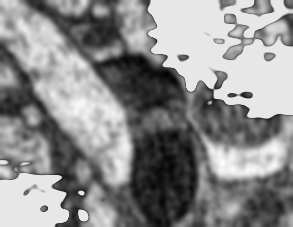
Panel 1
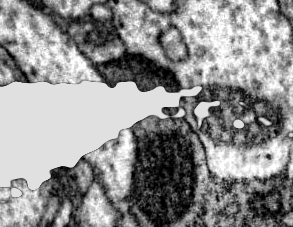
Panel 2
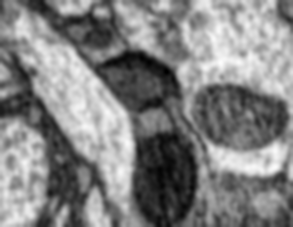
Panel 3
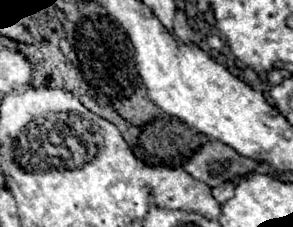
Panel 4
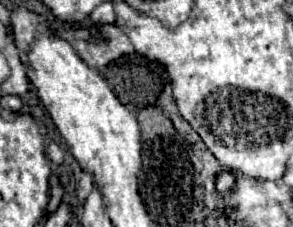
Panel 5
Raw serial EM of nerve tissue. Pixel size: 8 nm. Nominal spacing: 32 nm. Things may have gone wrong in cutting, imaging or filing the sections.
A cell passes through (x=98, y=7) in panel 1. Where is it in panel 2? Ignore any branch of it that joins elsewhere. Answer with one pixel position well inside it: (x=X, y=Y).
(x=100, y=12)

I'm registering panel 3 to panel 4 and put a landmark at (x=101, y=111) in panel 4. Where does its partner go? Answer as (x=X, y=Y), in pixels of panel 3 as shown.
(x=188, y=132)

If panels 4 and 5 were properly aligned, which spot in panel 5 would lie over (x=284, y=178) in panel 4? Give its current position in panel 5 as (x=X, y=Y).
(x=40, y=5)

